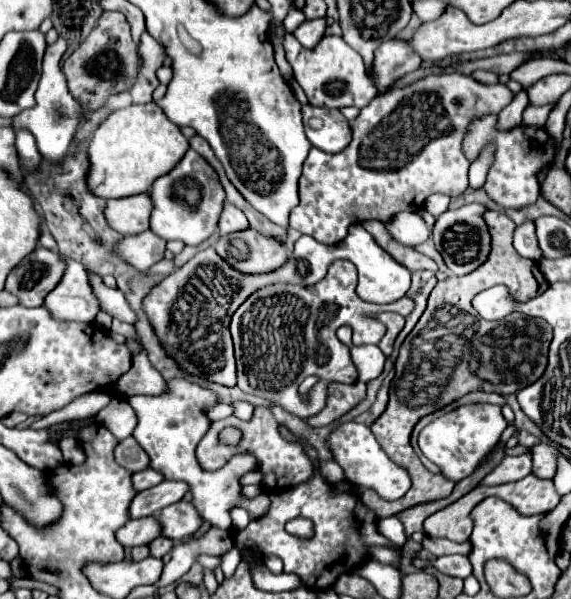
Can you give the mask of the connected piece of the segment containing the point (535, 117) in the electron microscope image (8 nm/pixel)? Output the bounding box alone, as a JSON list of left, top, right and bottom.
[523,103,555,125]

